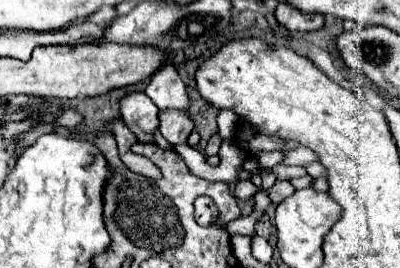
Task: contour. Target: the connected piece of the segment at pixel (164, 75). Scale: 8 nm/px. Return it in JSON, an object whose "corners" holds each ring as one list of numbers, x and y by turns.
{"corners":[[172,65,160,67,150,77,146,95,158,105,158,109,186,109,188,107,186,87]]}

